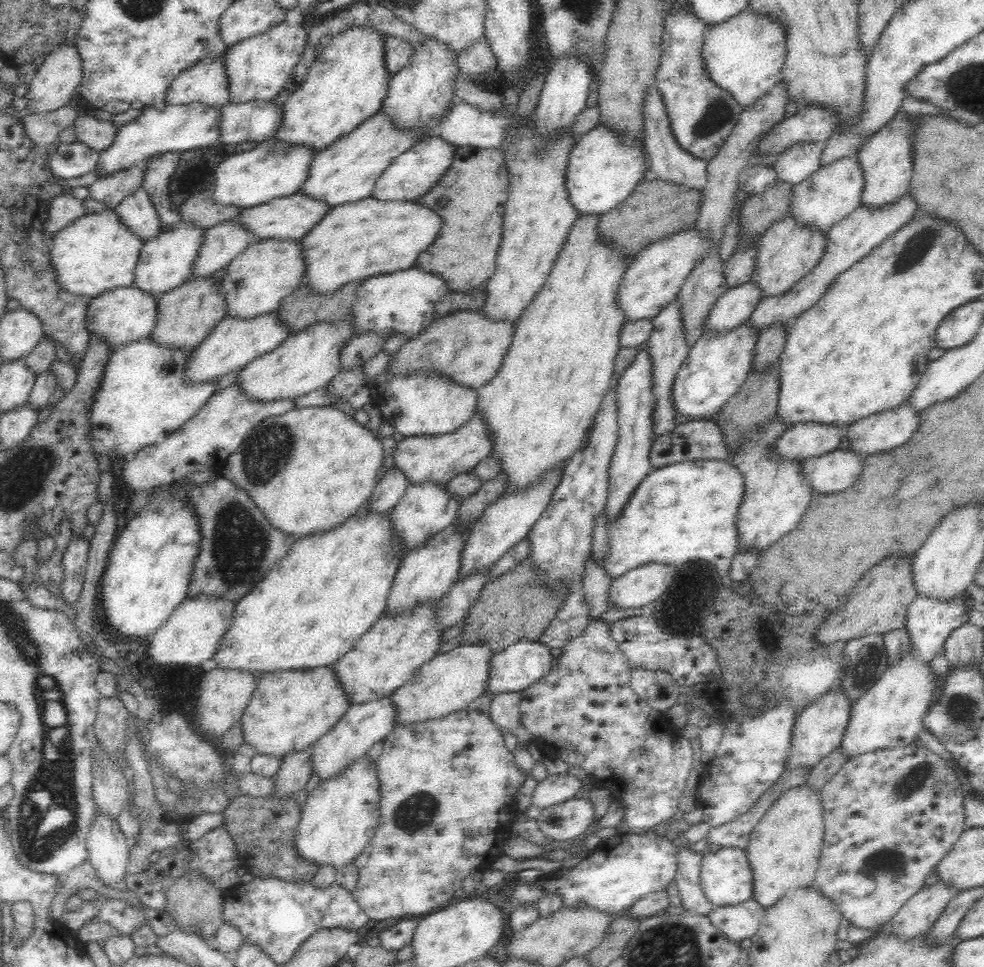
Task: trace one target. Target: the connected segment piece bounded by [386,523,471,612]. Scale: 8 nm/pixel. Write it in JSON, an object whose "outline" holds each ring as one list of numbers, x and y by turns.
{"outline":[[452,524,427,538,422,544,411,548,396,572,396,580,388,594,386,612,402,612,404,609,414,608,414,605,420,601,440,599,443,594,446,594,460,577,460,562,463,559,470,530,470,524]]}

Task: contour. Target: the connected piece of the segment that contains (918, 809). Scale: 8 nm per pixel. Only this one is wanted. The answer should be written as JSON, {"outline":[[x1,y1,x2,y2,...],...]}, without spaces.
{"outline":[[912,743,896,748,878,748,872,752,864,752,864,754,850,757,848,762,845,762,840,770,821,788,820,799,822,799,822,808,824,809,825,832,814,884,825,896,832,899,836,907,842,911,843,917,854,923,856,927,870,928,889,921,910,897,924,887,924,880,930,871,952,850,956,841,967,829,964,790,962,790,962,783,957,779,956,773,957,771,952,770,942,756,938,756,930,748,923,747,923,744,916,746]]}

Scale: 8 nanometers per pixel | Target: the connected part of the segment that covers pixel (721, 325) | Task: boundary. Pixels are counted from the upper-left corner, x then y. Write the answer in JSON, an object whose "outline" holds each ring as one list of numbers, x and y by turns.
{"outline":[[748,282,730,288,714,304,710,318,706,322,706,330,731,329,751,318,752,313,764,298,764,291,758,283]]}

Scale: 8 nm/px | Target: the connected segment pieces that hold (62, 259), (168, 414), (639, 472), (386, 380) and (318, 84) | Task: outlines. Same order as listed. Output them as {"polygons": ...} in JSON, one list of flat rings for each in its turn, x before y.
{"polygons":[[[115,210,84,213,55,233,51,255,60,285,70,292,89,297,111,288,132,285,144,243,144,239,128,227]],[[151,336,116,347,110,356,100,390,96,392,96,402,91,408,92,443,95,444,96,454,130,457,141,448,164,440,197,414,218,390,220,378,212,377,203,381,188,379,187,367,192,354,193,348,163,345]],[[646,344,638,350,636,360,620,374,616,397,616,422,618,425,615,451,612,453,608,473,607,497,604,512,610,522,616,522,627,507,628,501,634,496,640,482,650,474,654,466,650,464,651,444,653,443,654,403,651,393,651,362]],[[416,368,408,372,382,370,370,382,365,384,370,389,371,402,380,409,384,422,394,427,394,430,405,436,444,434,456,430,463,425,472,414,477,411,479,403,478,391,458,383,454,377,444,375,444,372,434,368]],[[374,23,366,26,349,25,344,31,333,32,328,44,317,53,317,59,310,68,307,77,295,89,290,89,284,96,284,120,276,133,276,140,287,144,306,144,318,150,328,148,369,116,382,109,384,98,388,96,393,74,388,71,386,56,386,36]]]}

